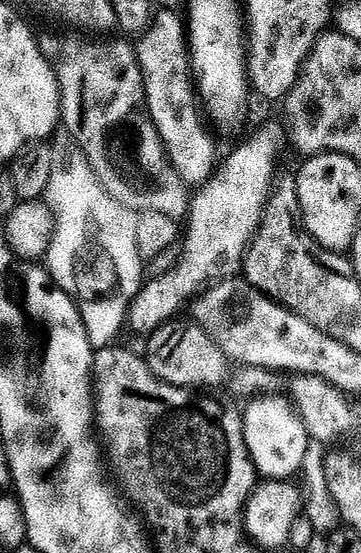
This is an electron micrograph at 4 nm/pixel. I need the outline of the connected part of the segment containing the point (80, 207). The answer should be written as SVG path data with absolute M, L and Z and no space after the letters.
M69 141L53 147L51 181L47 181L43 202L53 214L53 240L47 256L47 270L53 282L77 304L85 332L89 334L89 344L95 349L108 347L116 340L113 338L120 333L121 327L123 331L129 305L143 286L143 261L135 245L134 212L111 198L89 166L89 160Z

